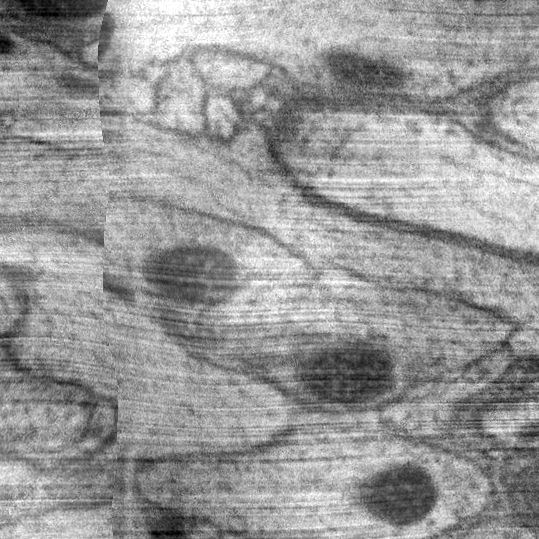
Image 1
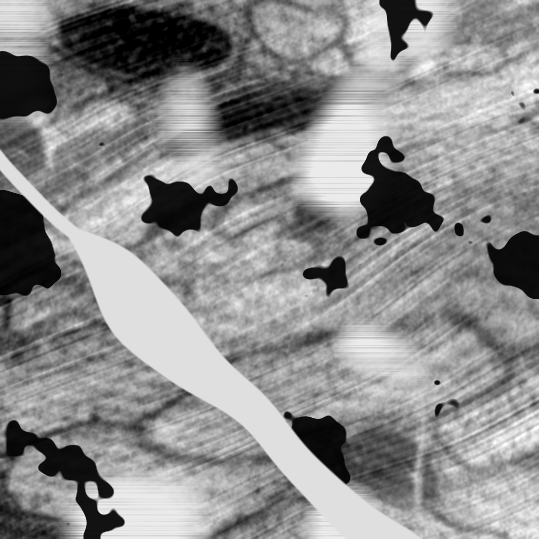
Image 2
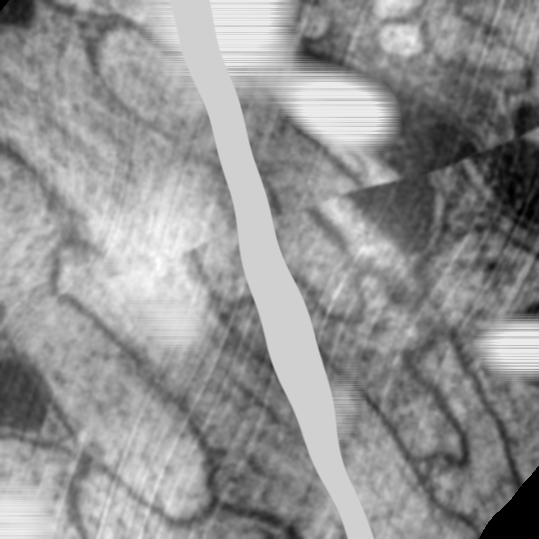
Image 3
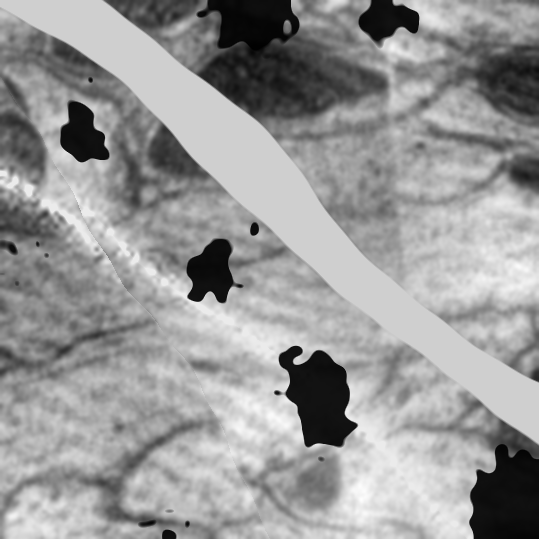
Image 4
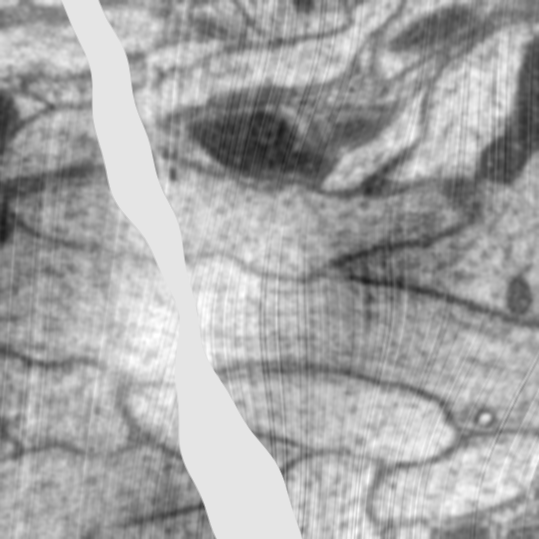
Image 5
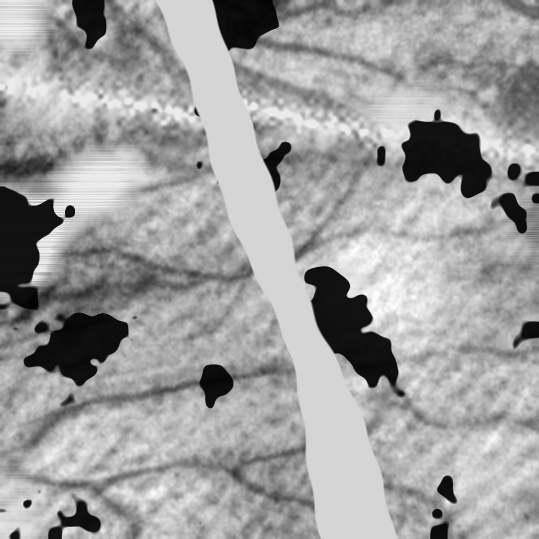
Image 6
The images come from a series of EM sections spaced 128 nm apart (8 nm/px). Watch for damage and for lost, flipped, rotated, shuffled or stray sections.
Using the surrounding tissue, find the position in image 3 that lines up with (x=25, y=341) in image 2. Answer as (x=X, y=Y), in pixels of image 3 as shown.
(x=402, y=450)

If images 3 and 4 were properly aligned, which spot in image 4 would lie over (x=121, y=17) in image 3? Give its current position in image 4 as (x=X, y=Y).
(x=513, y=139)

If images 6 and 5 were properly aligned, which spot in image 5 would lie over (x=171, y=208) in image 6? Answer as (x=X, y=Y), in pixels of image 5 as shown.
(x=351, y=203)

